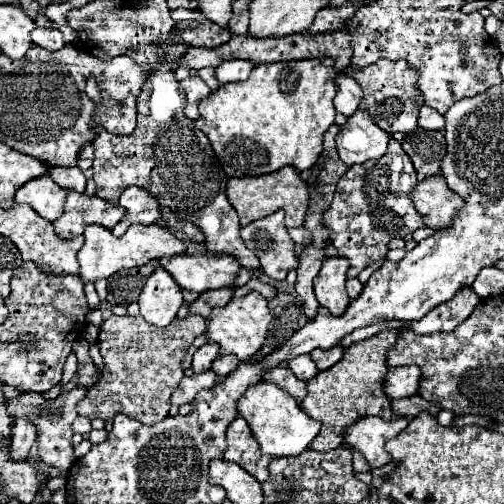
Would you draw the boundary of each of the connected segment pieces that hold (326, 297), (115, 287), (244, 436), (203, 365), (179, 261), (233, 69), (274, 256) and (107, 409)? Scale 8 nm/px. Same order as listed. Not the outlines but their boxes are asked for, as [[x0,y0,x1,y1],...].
[[315,258,349,316],[107,260,159,306],[223,416,271,484],[193,342,219,372],[161,254,241,294],[215,60,255,84],[241,210,299,280],[77,314,207,424]]

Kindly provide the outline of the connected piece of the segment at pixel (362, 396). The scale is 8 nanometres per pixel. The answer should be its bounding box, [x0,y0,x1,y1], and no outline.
[301,328,399,452]

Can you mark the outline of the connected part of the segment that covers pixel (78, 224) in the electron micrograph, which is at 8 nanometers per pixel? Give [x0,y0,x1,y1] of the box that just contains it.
[53,190,125,238]

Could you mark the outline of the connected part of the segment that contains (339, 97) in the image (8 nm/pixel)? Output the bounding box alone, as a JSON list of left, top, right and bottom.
[335,72,363,116]

